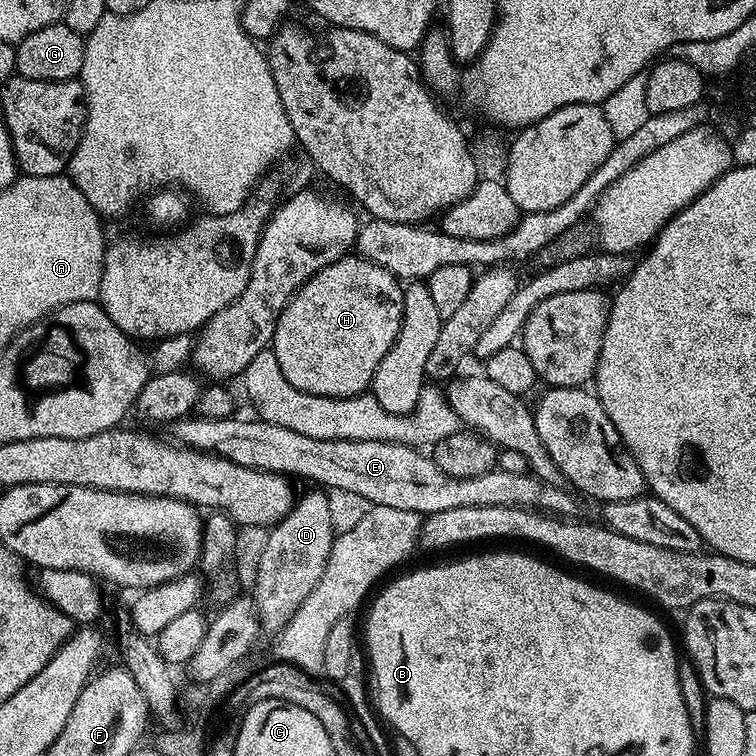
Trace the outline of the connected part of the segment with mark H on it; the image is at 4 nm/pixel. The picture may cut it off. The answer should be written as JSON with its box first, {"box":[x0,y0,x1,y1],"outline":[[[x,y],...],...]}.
{"box":[270,254,406,397],"outline":[[[359,254],[342,256],[332,264],[328,264],[322,270],[318,270],[318,274],[311,276],[310,279],[292,295],[292,301],[282,310],[280,321],[276,323],[276,332],[272,335],[272,343],[270,345],[270,348],[276,352],[278,360],[281,362],[290,382],[298,387],[300,391],[308,391],[314,395],[345,397],[367,393],[372,379],[376,377],[377,366],[382,362],[384,355],[392,349],[392,345],[396,343],[396,336],[400,333],[400,324],[404,321],[404,298],[406,292],[403,287],[401,289],[400,287],[402,287],[401,281],[395,273]]]}

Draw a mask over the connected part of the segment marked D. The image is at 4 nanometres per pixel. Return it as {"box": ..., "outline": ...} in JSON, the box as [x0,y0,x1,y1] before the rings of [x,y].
{"box":[254,490,337,630],"outline":[[[316,490],[320,492],[308,492],[305,494],[304,497],[297,499],[291,512],[288,513],[287,516],[284,517],[283,520],[280,521],[279,524],[275,525],[271,529],[272,532],[268,536],[268,541],[264,544],[264,553],[260,556],[260,569],[256,572],[256,596],[254,595],[254,603],[260,613],[261,621],[265,625],[268,624],[270,627],[274,628],[274,630],[280,630],[284,627],[285,624],[288,623],[289,620],[295,616],[296,611],[300,609],[304,605],[304,599],[310,595],[310,593],[314,590],[314,586],[318,586],[318,582],[322,578],[322,574],[326,570],[326,566],[328,565],[328,560],[332,557],[332,544],[335,542],[337,533],[335,530],[335,526],[333,524],[333,508],[332,508],[332,501],[330,499],[329,493],[324,490]]]}

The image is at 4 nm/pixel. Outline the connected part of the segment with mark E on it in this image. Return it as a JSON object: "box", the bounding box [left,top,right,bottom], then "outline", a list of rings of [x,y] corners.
{"box":[172,416,576,518],"outline":[[[188,416],[174,422],[172,429],[175,434],[173,437],[185,447],[213,452],[248,468],[279,472],[281,475],[290,475],[294,478],[306,476],[310,480],[317,480],[320,483],[317,485],[327,486],[332,490],[340,488],[342,491],[364,494],[374,505],[394,506],[398,510],[414,510],[421,514],[454,510],[454,506],[490,506],[491,504],[518,504],[533,510],[543,510],[545,513],[555,514],[561,518],[571,517],[575,513],[572,511],[576,508],[576,500],[567,492],[569,491],[567,487],[559,488],[558,485],[552,484],[553,482],[545,482],[532,474],[527,476],[524,472],[493,470],[478,474],[477,477],[448,476],[445,469],[437,464],[431,455],[423,456],[425,453],[419,447],[396,444],[394,441],[319,440],[259,418],[248,420],[240,416],[220,419]]]}

